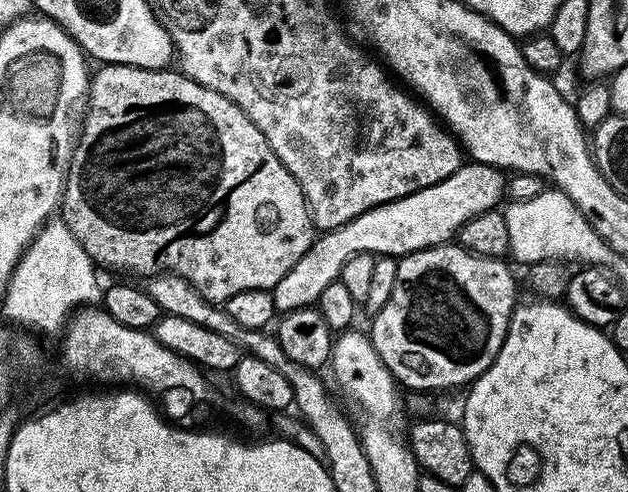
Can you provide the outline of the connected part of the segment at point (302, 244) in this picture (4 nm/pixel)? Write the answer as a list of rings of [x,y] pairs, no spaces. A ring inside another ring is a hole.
[[[99,65],[93,71],[90,80],[88,105],[84,111],[82,125],[74,154],[70,157],[70,167],[66,173],[66,186],[62,189],[61,221],[76,236],[80,248],[88,252],[95,267],[107,266],[110,270],[123,270],[126,274],[172,273],[184,276],[191,284],[215,304],[225,304],[236,292],[245,290],[269,290],[289,272],[292,264],[308,252],[312,241],[312,223],[310,210],[306,206],[306,197],[300,184],[284,168],[284,164],[272,152],[264,132],[244,116],[244,112],[232,100],[220,96],[212,88],[204,88],[204,84],[196,84],[187,74],[174,68],[165,70],[141,70],[135,66]]]

